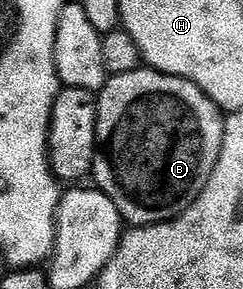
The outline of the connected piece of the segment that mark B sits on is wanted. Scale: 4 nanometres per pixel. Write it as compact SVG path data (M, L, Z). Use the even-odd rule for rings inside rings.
M142 68L135 72L127 72L123 76L110 77L106 81L105 87L97 94L97 155L93 158L91 171L91 178L97 181L94 182L96 189L102 190L115 204L115 208L119 208L122 219L126 223L134 222L134 227L144 228L167 224L178 214L183 213L197 199L199 192L207 184L207 180L219 160L219 152L223 148L225 120L226 115L219 107L194 82L188 82L185 78L162 74L161 71L152 68Z

